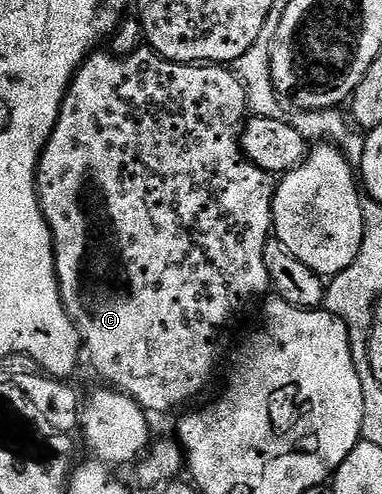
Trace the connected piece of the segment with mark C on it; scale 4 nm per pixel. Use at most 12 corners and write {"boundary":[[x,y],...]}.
{"boundary":[[227,65],[75,71],[37,174],[85,357],[191,401],[271,289]]}

